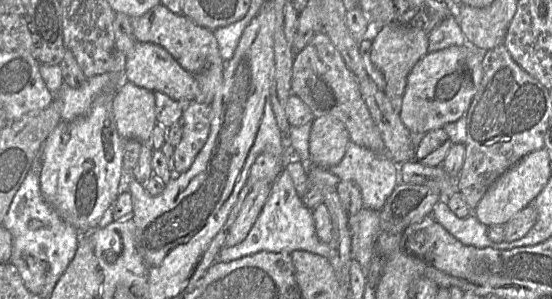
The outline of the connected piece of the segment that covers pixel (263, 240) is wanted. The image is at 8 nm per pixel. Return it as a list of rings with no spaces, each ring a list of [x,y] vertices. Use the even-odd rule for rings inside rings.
[[[285,167],[272,183],[271,192],[246,238],[232,247],[223,247],[216,261],[230,262],[262,251],[271,253],[306,251],[329,257],[329,245],[321,242],[316,235],[312,210],[303,204]]]

